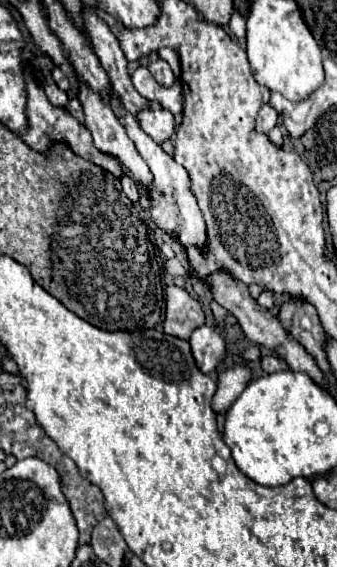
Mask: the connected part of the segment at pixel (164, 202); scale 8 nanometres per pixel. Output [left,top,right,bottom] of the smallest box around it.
[107,93,207,249]

